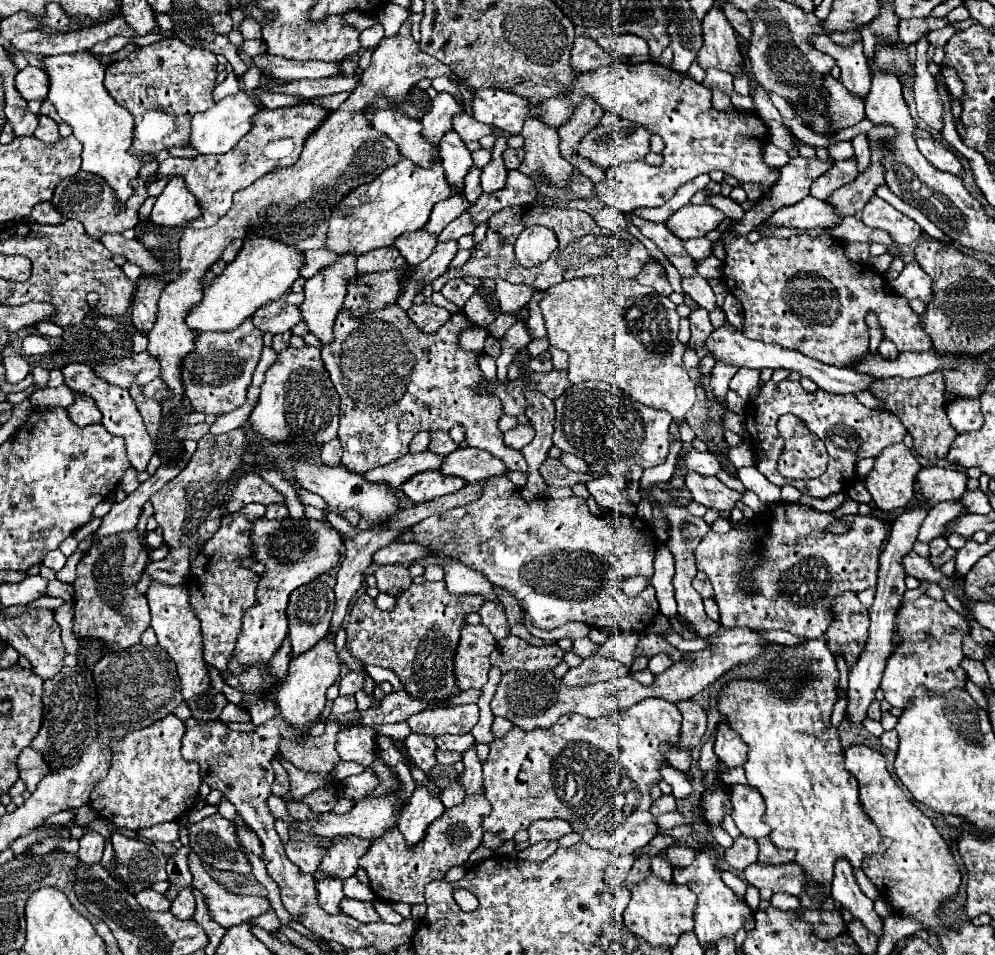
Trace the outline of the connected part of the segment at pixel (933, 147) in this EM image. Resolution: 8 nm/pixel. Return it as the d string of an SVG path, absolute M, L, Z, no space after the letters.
M918 139L918 149L920 153L938 169L938 171L948 171L952 175L964 175L964 167L960 163L960 159L950 153L948 149L944 149L938 141L930 141L930 139Z

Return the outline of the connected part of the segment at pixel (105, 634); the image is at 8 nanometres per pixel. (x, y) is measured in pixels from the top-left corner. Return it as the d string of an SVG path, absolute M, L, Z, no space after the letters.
M136 529L110 535L98 545L92 545L88 555L80 559L78 577L74 581L74 631L82 637L102 639L112 651L138 643L140 635L150 625L150 607L144 595L136 593L134 583L142 577L148 561L148 553Z

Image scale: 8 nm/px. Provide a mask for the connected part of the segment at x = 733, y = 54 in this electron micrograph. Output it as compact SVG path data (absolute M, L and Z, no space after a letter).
M714 5L704 21L702 21L704 45L698 55L698 65L706 71L710 67L730 73L732 77L742 75L744 57L740 53L740 45L736 41L736 33L732 25L724 19L718 5Z

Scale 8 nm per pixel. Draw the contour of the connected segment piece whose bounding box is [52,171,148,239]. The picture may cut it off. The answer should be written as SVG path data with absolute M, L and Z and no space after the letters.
M80 171L76 177L64 179L64 183L58 183L58 187L54 191L52 205L56 207L56 211L60 211L60 215L80 221L86 227L88 237L100 239L104 235L122 233L130 227L136 227L138 225L138 209L146 201L146 197L148 197L146 185L144 185L144 181L140 181L140 183L136 183L136 195L132 195L132 199L124 207L116 207L112 189L104 183L104 179L96 179L96 175L88 175L88 173Z

